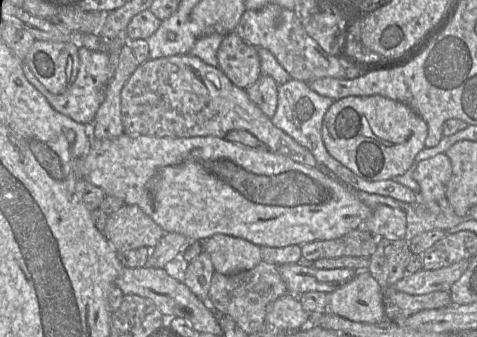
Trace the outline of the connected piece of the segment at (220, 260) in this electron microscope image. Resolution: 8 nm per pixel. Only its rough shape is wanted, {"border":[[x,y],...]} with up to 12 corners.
{"border":[[215,234],[200,242],[214,270],[250,270],[261,247]]}

